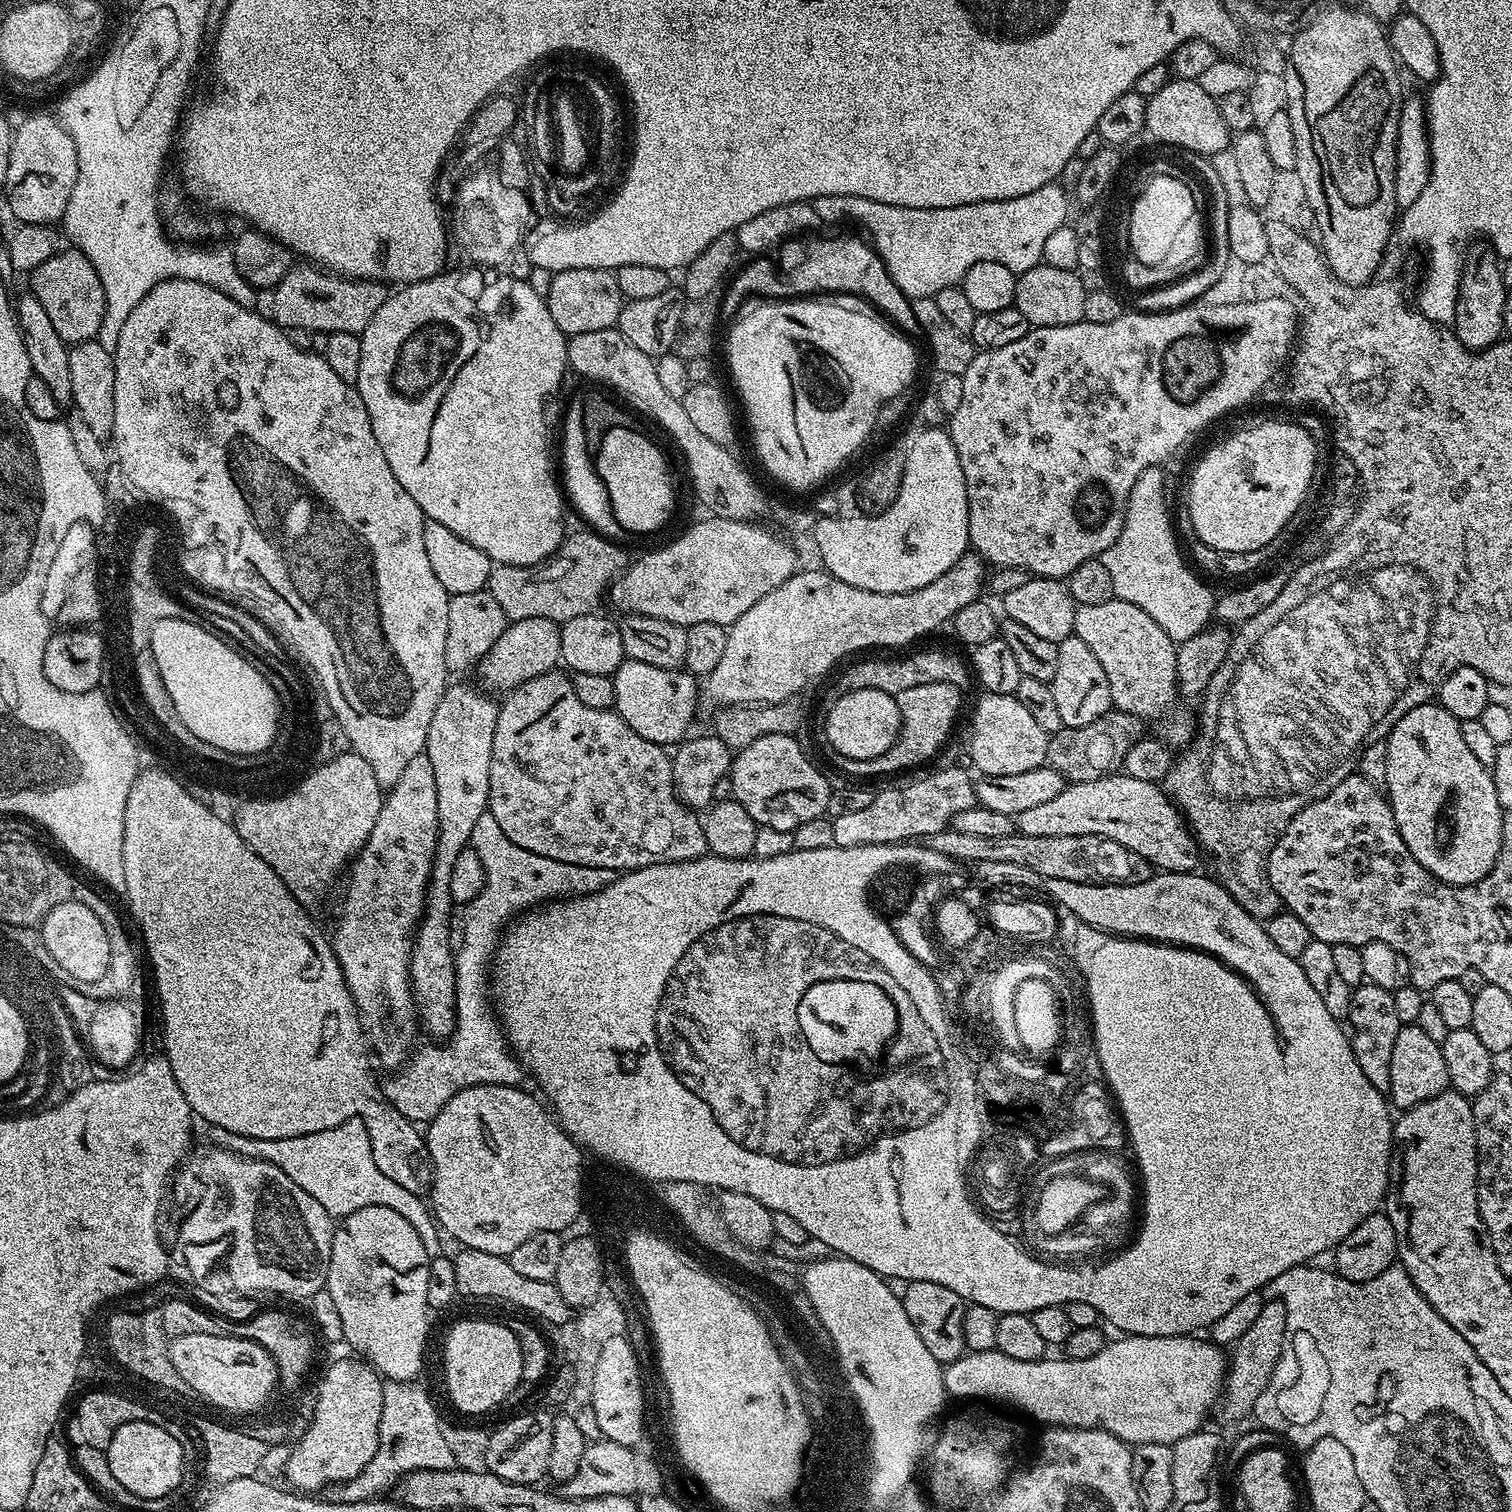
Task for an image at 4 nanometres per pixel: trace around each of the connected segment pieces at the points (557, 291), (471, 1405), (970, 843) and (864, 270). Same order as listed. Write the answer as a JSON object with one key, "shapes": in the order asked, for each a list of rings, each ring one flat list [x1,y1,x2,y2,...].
{"shapes":[[[575,268,552,274,546,303,550,318,554,318,554,326,558,326,565,337,570,337,614,328,626,301,622,290,618,290,615,271,607,268]],[[460,1320,448,1332,448,1337,444,1340,444,1384,448,1387,448,1396,452,1399,452,1404,460,1412,469,1412,476,1416,479,1412,488,1412,491,1408,496,1408,516,1387,522,1384,522,1350,518,1350,518,1338,514,1338,511,1327,507,1323,499,1324,496,1320]],[[949,826,938,834,930,834,926,838,926,847,938,850,938,854,946,854,953,862,962,860,970,866,977,866,982,862,1008,862,1025,873,1033,872,1034,875,1041,876,1041,881,1044,882,1061,880,1079,884,1141,884,1154,875,1152,863,1142,858,1142,854,1134,854,1134,850,1126,850,1126,846,1121,846,1119,842,1110,842,1110,838,1094,834,1034,838,1015,831,989,838,962,834,960,830]],[[848,236,845,240,830,245,825,252,814,253,809,260,797,266,796,272,784,277,775,276,768,269,768,264,764,261,767,259,756,258,753,260,756,261,746,265,740,273,737,271,727,285,728,293,724,296,724,304,722,300,722,308,723,311,725,308,728,314,735,313,736,309,742,307,748,299,760,293,769,298,804,298,809,294,844,293,847,296,859,296,867,301,882,313,884,320,895,325,901,333,916,334,920,332,918,318,914,318,912,300,902,290,898,290,894,278,890,278,890,274,882,262,882,258,867,239,859,240,856,236]]]}

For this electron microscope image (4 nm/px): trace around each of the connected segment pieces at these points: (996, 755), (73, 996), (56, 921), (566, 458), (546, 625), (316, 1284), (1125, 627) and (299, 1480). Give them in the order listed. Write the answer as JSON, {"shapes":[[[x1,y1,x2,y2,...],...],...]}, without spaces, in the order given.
{"shapes":[[[984,692,972,712,972,760,977,773,985,776,998,774,1026,774,1026,770,1045,767,1049,733,1038,726,1013,694]],[[73,986,64,992,64,1000,75,1016,75,1025,85,1048,97,1065,104,1065,111,1070,124,1070,136,1056,140,1048,140,1039,144,1036,144,1020,140,1012,127,999,103,1000,102,998,86,998,79,987]],[[76,900,62,902,46,914,38,931,51,957,77,985,94,982,106,974,106,966,110,966,110,938,106,938,106,930,90,906]],[[581,397,571,400,562,430,562,486,569,503,589,523,587,524,597,535,602,535,613,542,623,541,626,533,621,523,613,514,613,506,605,483,597,473,591,449,586,446,585,428,582,426,583,399]],[[550,618,514,620,509,623,502,638,498,638,498,642,494,642,491,650,480,659,478,671,480,670,481,678,489,684,489,689,497,688,500,694,507,694,522,682,538,678,538,674,553,671,561,663,561,650,560,625]],[[223,1150,216,1156,212,1156,212,1160,216,1160,220,1173,223,1176,229,1176,232,1180,232,1225,234,1225,234,1230,230,1237,232,1249,229,1247,226,1252,226,1264,231,1271,231,1287,240,1291,244,1296,281,1296,284,1300,311,1301,312,1296,318,1294,318,1290,325,1288,328,1282,334,1218,330,1214,326,1214,326,1210,322,1210,322,1205,314,1202,314,1198,310,1198,310,1194,306,1194,306,1190,302,1190,302,1186,298,1186,298,1182,290,1182,290,1174,282,1174,282,1170,278,1170,278,1166,274,1166,270,1162,249,1156,237,1156,235,1152]],[[1118,599,1111,600,1110,602,1102,602,1102,606,1079,605,1074,614,1074,635,1078,638,1082,638,1082,642,1086,642,1086,646,1090,646,1090,651,1094,654,1094,658,1098,658,1098,663,1102,666,1106,678,1110,681,1110,698,1112,699,1112,707,1115,711,1127,712,1129,716,1136,716,1141,722,1160,720,1171,710,1172,703,1178,700,1178,693,1176,690,1177,641,1172,640,1170,634,1166,634,1166,630,1162,630,1162,626,1158,626,1158,622,1154,622,1154,618,1150,618,1150,614,1146,614,1146,610,1138,610,1138,606,1134,606,1125,600]],[[360,1358,352,1359,356,1360,336,1360,325,1370,324,1377,320,1380,320,1389,314,1392,312,1419,291,1445,289,1462,283,1475,293,1484,289,1485,301,1493,316,1494,324,1490,328,1484,343,1485,344,1480,355,1481,379,1449,379,1419,382,1416,385,1381,371,1364]]]}

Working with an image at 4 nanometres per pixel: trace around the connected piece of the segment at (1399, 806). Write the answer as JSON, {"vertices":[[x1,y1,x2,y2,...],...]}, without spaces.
{"vertices":[[1429,702,1405,714,1388,733,1387,744,1383,787,1398,834,1402,834,1402,842,1406,842,1413,858,1430,870,1434,878,1447,884,1473,884,1490,874,1500,853,1505,809,1499,802,1491,771,1474,758,1473,751,1465,745,1460,721,1441,708,1439,703]]}

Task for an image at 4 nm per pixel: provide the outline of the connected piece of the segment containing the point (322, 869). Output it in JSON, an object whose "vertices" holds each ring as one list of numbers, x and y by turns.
{"vertices":[[349,750,330,762,316,766,316,769,297,786,293,792,285,796,272,796,269,800,248,798,235,805,234,823,242,842,282,878,282,882,294,894,300,904,312,906,315,900,324,896,324,891,337,880,347,869,353,856,370,838,370,830,374,830,374,822,378,822,378,814,384,805,385,789,380,787,378,778,374,778,374,770,356,752]]}

